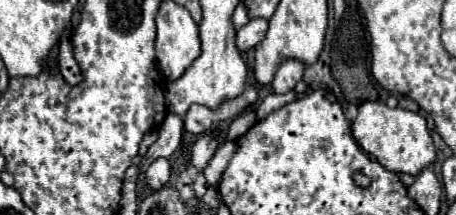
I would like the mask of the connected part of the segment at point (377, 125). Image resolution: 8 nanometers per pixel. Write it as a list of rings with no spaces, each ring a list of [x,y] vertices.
[[[380,100],[364,102],[358,108],[358,116],[352,122],[352,134],[364,152],[372,154],[386,170],[396,174],[406,172],[416,176],[418,172],[422,172],[422,168],[428,168],[436,160],[436,148],[426,120],[408,110],[388,108]]]

